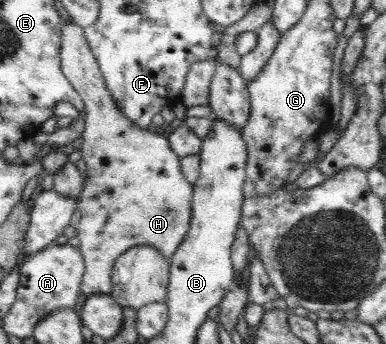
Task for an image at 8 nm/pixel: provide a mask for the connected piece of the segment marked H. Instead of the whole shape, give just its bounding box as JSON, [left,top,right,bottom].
[62,20,193,299]

